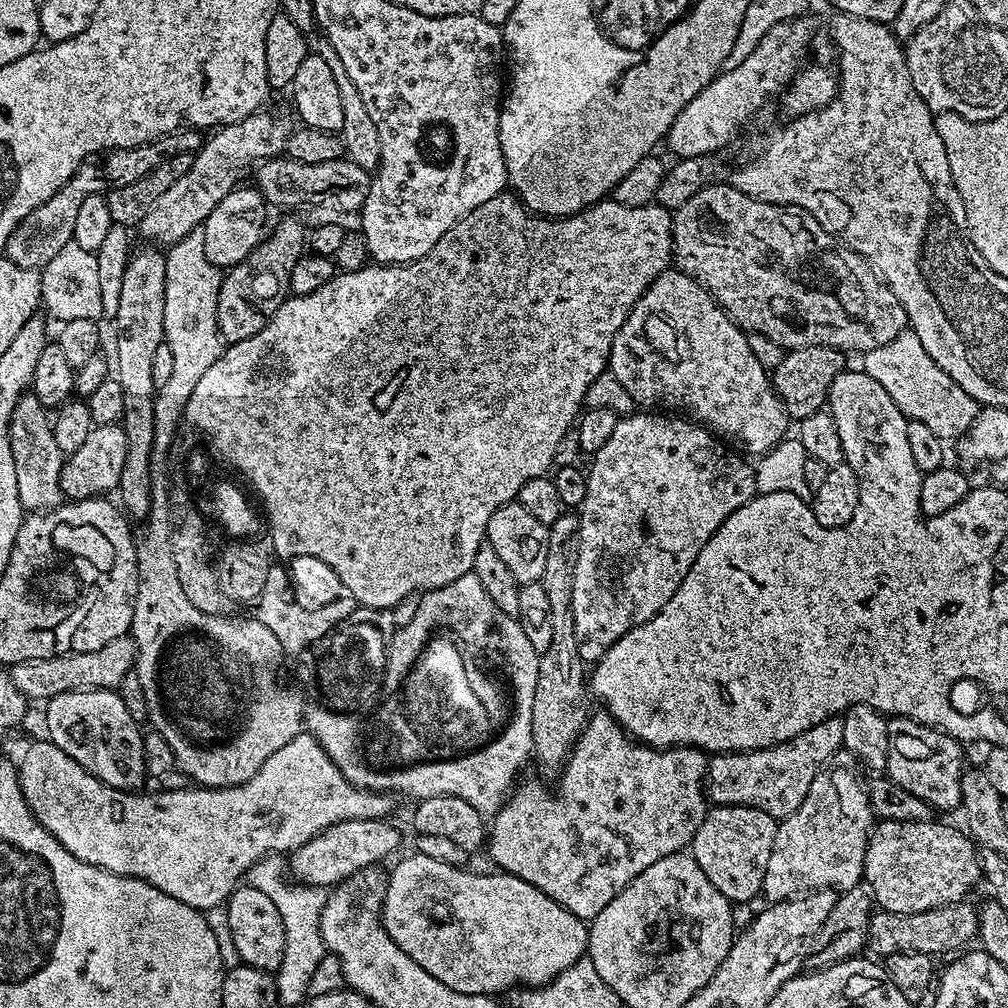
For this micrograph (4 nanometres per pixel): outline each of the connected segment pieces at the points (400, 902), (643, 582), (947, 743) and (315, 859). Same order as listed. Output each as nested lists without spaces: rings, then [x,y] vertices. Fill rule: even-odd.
[[[408,856],[404,861],[399,860],[395,861],[397,864],[393,866],[392,873],[390,871],[387,873],[384,885],[384,907],[380,909],[380,918],[384,921],[384,929],[386,934],[390,934],[390,938],[395,944],[399,944],[402,950],[406,950],[410,954],[410,958],[414,958],[418,962],[418,966],[422,966],[426,970],[426,974],[439,976],[442,983],[450,986],[450,990],[478,992],[480,996],[495,997],[500,994],[496,992],[504,992],[508,987],[517,987],[516,989],[521,986],[525,989],[537,988],[540,985],[550,983],[567,967],[572,966],[576,960],[586,956],[588,928],[585,921],[578,920],[574,914],[567,912],[561,904],[554,902],[554,898],[544,895],[542,890],[533,887],[530,882],[520,880],[517,876],[499,870],[492,870],[489,876],[484,872],[467,872],[464,868],[456,872],[454,865],[440,864],[440,860],[436,856]]]
[[[636,410],[631,415],[625,415],[618,420],[617,426],[614,427],[614,432],[607,439],[606,444],[591,457],[592,469],[589,467],[586,472],[588,477],[586,498],[578,509],[580,541],[578,542],[578,566],[574,566],[574,594],[572,595],[574,634],[578,644],[578,654],[584,661],[601,660],[606,654],[606,650],[610,650],[610,646],[614,646],[614,642],[618,642],[618,638],[622,638],[630,630],[642,626],[650,618],[657,616],[662,610],[662,606],[666,606],[666,602],[670,602],[670,598],[674,598],[674,590],[678,590],[678,586],[682,586],[682,578],[686,578],[686,574],[690,570],[690,566],[694,566],[702,546],[706,546],[708,539],[719,530],[720,524],[726,522],[726,518],[730,518],[730,514],[734,514],[734,510],[738,510],[745,502],[757,495],[756,473],[753,465],[747,464],[742,457],[727,452],[719,442],[721,443],[709,429],[687,418],[681,418],[676,414],[657,414],[652,410]]]
[[[892,716],[888,721],[890,750],[888,751],[887,776],[898,786],[918,794],[933,809],[961,807],[962,778],[966,771],[961,741],[955,740],[938,728],[919,724],[905,716]]]
[[[358,818],[343,820],[322,830],[310,842],[298,846],[287,857],[288,871],[303,883],[331,889],[362,868],[379,865],[386,856],[395,857],[400,848],[400,832],[391,819]]]

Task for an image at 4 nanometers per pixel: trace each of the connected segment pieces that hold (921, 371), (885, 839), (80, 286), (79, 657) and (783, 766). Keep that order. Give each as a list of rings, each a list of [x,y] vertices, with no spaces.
[[[905,330],[898,338],[894,338],[894,342],[886,342],[886,346],[878,346],[863,353],[862,360],[863,371],[868,372],[870,378],[874,378],[874,382],[879,382],[886,394],[890,394],[898,410],[903,412],[908,420],[925,423],[926,427],[934,430],[934,434],[940,436],[944,442],[952,442],[963,436],[981,410],[981,405],[977,404],[974,398],[970,398],[970,394],[966,394],[966,390],[958,386],[958,382],[950,379],[942,370],[942,366],[938,366],[938,362],[934,362],[934,358],[926,354],[926,350],[922,350],[922,342],[911,330]]]
[[[939,819],[922,822],[898,822],[880,820],[873,827],[868,838],[868,849],[864,859],[864,880],[870,889],[875,903],[883,911],[898,914],[918,914],[922,910],[934,910],[938,906],[953,904],[965,899],[968,891],[980,880],[980,852],[967,831],[955,828],[952,824],[939,824]]]
[[[71,241],[40,270],[41,305],[59,323],[80,319],[101,321],[106,296],[101,290],[101,274],[104,270],[97,259],[99,257],[95,253]]]
[[[131,635],[114,638],[114,642],[106,642],[98,650],[85,652],[63,652],[41,660],[27,660],[11,665],[10,675],[14,686],[28,697],[29,701],[47,702],[58,694],[67,692],[85,692],[86,690],[119,689],[122,678],[133,671],[136,663],[136,643]]]
[[[828,716],[810,726],[802,734],[768,748],[754,748],[750,752],[722,752],[708,762],[706,795],[713,805],[742,804],[766,810],[766,814],[783,818],[794,814],[810,790],[810,782],[827,764],[835,752],[844,748],[842,719]]]

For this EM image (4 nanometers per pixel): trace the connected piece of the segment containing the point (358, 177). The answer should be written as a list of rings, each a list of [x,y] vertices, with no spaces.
[[[273,158],[263,161],[259,165],[259,172],[258,191],[273,209],[307,209],[309,206],[325,204],[334,210],[359,212],[366,202],[370,183],[370,172],[345,158],[330,162],[294,162],[287,158]]]

